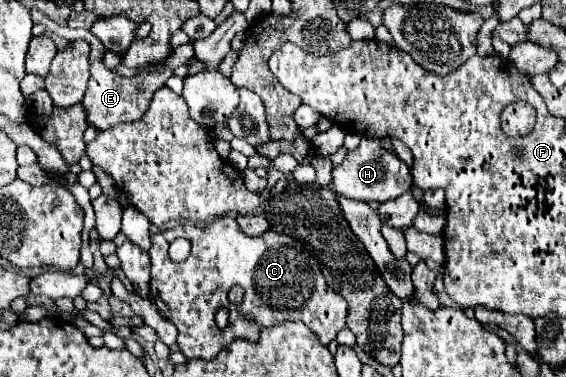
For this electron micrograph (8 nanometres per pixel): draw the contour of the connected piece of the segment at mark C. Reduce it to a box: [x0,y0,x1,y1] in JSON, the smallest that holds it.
[148,216,346,358]

